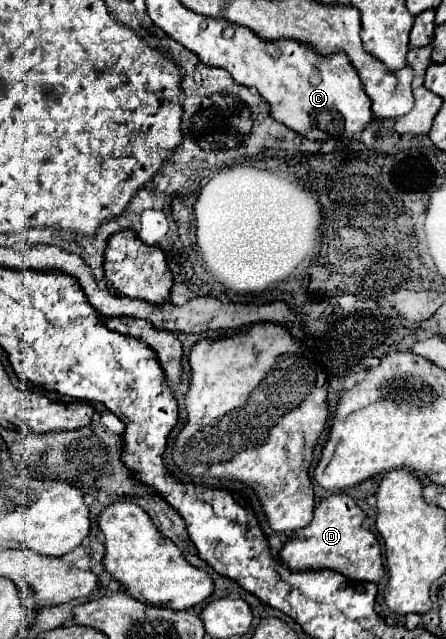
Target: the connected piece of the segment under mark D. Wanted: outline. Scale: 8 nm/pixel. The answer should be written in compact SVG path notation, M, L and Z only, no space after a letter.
M331 494L317 508L309 526L291 534L279 558L285 568L333 570L355 582L379 582L383 578L383 554L377 536L363 528L365 514L347 494Z

